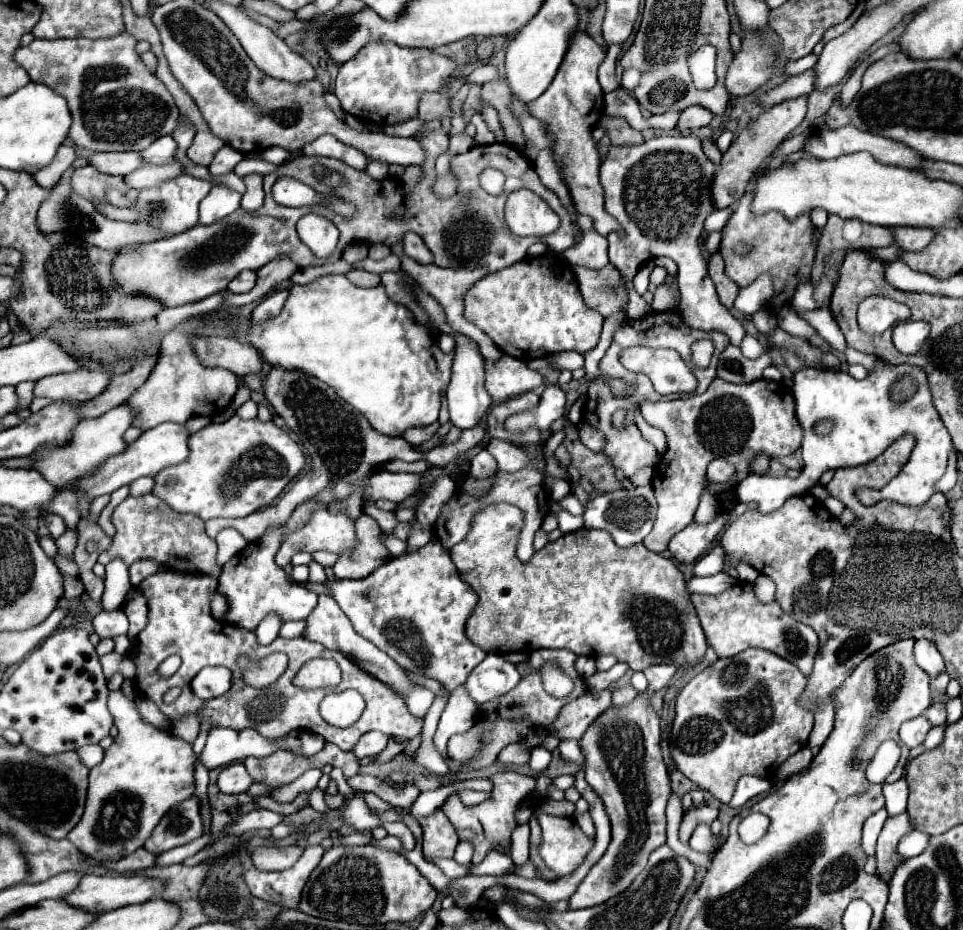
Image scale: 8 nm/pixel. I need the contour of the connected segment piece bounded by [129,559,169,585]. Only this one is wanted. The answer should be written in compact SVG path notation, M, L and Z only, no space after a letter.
M141 559L141 561L137 561L129 567L129 581L131 581L131 585L139 585L145 577L149 577L153 573L159 573L159 571L169 571L169 569L161 563L157 563L157 561Z

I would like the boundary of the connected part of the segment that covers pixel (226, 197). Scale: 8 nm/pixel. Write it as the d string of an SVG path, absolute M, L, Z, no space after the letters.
M213 185L210 193L201 201L201 215L199 223L209 225L217 219L223 219L231 215L235 209L239 209L241 195L235 189L229 189L227 185Z

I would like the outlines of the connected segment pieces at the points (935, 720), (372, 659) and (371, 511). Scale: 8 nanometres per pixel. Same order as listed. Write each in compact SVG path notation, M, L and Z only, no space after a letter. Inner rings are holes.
M933 703L927 711L925 717L931 721L931 725L943 725L947 721L947 711L943 703Z
M319 595L319 603L317 603L317 607L313 609L313 613L305 619L305 623L307 623L307 625L305 625L305 631L303 631L303 637L305 637L305 639L317 641L317 643L321 643L321 645L327 647L327 649L341 651L343 655L347 655L349 659L353 659L363 671L367 671L371 677L379 679L381 683L385 683L387 687L391 687L393 691L397 691L397 695L399 695L401 699L407 699L409 693L411 693L411 689L417 685L417 683L405 673L405 669L401 669L389 655L381 653L381 649L377 649L371 641L367 641L365 637L361 637L361 635L353 629L353 625L349 623L347 615L337 607L337 603L335 603L335 599L333 599L331 595Z
M376 503L367 505L364 509L364 513L375 519L381 530L387 534L390 534L398 524L398 520L393 511L380 510L377 508Z

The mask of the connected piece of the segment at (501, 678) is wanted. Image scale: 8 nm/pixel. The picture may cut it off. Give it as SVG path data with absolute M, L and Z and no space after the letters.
M489 653L469 675L465 681L465 691L473 699L473 703L481 709L489 701L509 693L521 675L517 673L515 665L509 663L503 655Z

